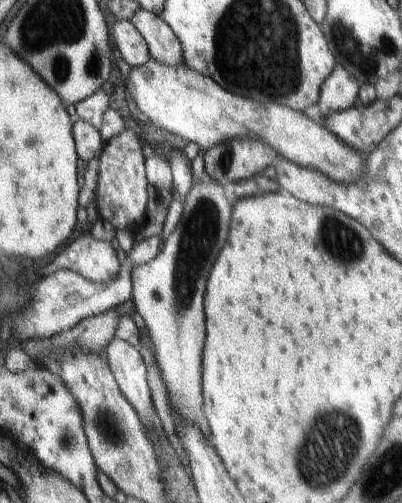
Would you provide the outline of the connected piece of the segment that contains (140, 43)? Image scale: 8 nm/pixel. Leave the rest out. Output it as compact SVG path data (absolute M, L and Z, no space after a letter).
M116 21L112 26L111 34L114 36L114 42L116 42L122 58L132 68L142 66L152 58L146 40L130 21Z

